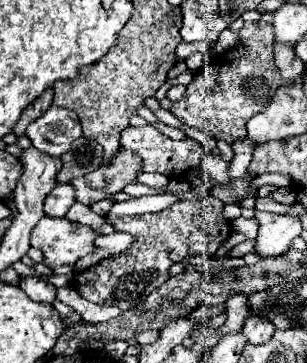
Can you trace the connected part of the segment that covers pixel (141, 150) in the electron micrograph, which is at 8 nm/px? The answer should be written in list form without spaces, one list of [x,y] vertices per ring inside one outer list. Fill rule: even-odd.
[[[145,124],[141,128],[133,128],[133,126],[125,128],[121,132],[119,144],[123,150],[129,150],[141,158],[141,172],[159,172],[169,178],[181,178],[189,170],[197,168],[203,160],[203,148],[199,146],[197,140],[191,140],[191,138],[173,140],[169,136],[163,136],[157,128],[153,128],[149,124]]]

